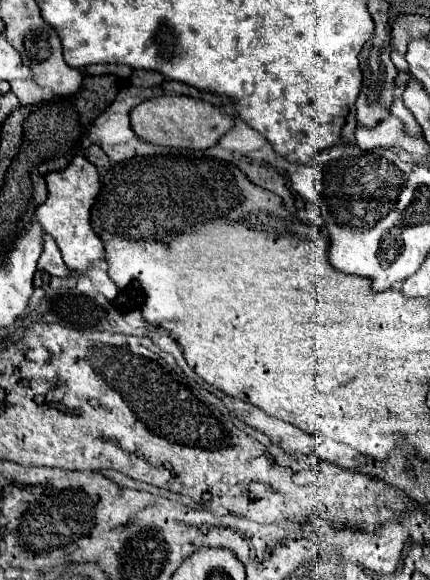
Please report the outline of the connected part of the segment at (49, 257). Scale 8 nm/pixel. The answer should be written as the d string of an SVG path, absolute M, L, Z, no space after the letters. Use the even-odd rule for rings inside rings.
M46 233L42 235L42 255L38 259L38 269L46 271L52 277L68 277L70 275L70 271L66 269L66 265L62 261L58 245Z

